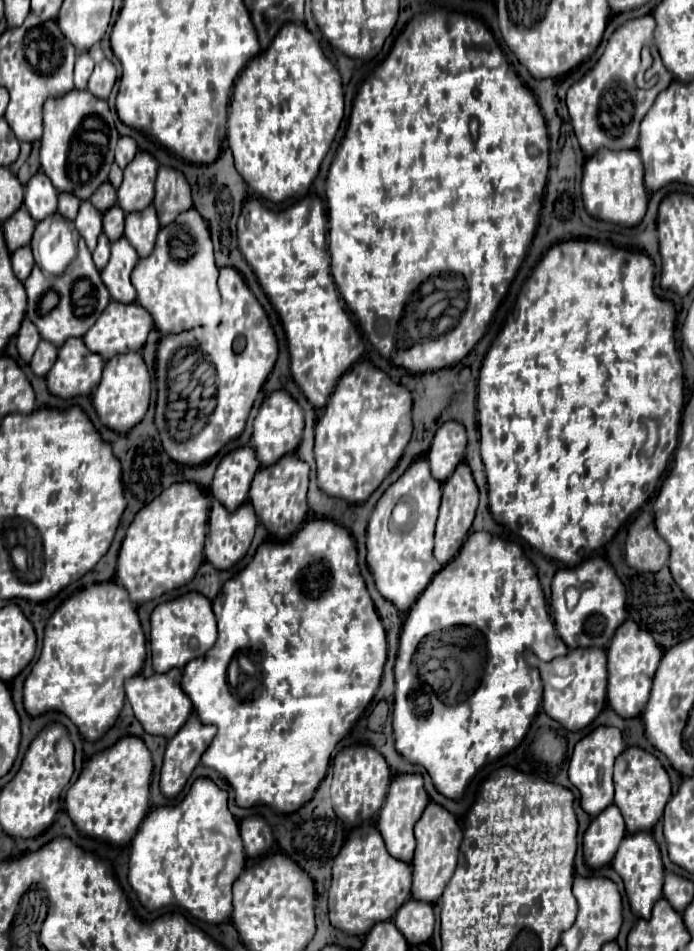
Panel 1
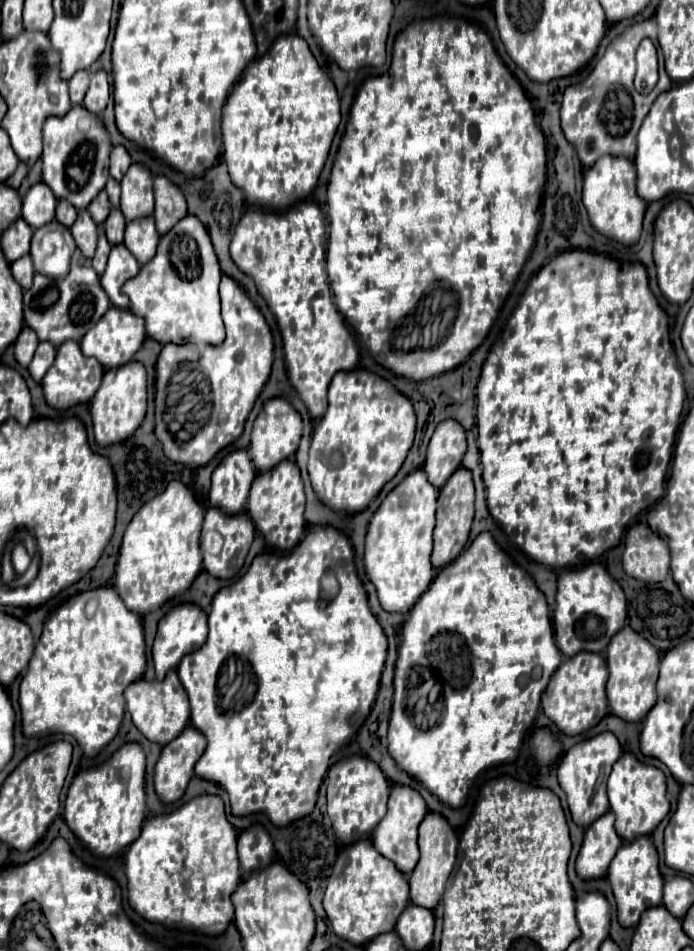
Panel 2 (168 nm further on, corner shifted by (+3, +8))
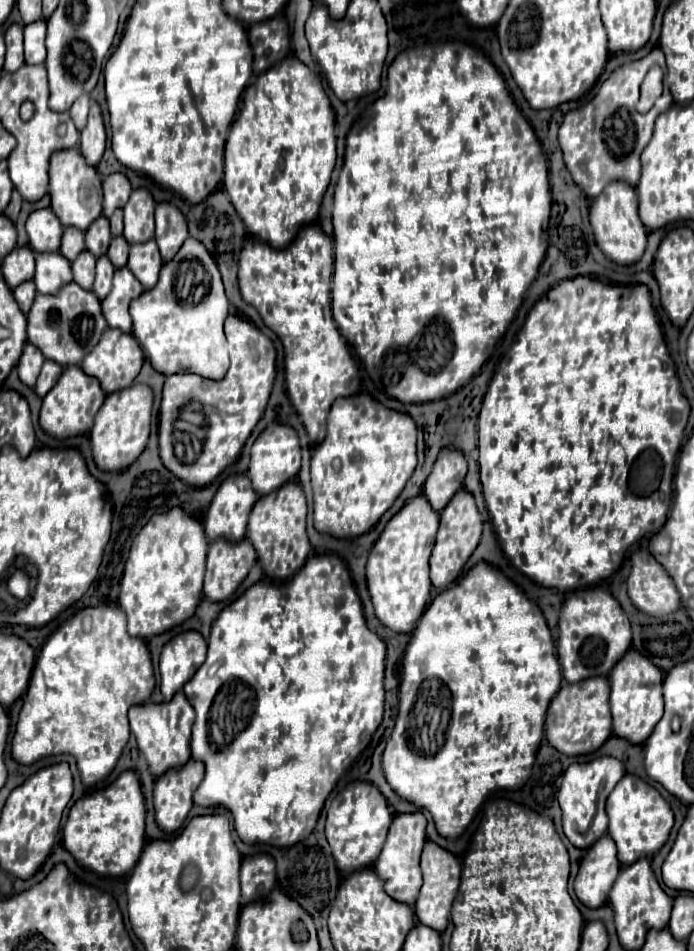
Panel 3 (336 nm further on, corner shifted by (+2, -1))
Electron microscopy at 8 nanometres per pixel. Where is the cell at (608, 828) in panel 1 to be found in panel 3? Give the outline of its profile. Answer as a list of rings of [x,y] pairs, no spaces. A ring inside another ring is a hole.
[[[605,834],[601,836],[583,858],[575,878],[575,894],[587,908],[599,908],[607,902],[607,894],[621,870],[617,860],[617,846]]]

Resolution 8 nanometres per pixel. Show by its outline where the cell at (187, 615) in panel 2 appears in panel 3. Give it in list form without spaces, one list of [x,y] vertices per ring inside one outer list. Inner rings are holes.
[[[183,632],[163,646],[159,672],[161,672],[161,692],[165,700],[173,698],[197,668],[205,662],[207,642],[199,632]]]

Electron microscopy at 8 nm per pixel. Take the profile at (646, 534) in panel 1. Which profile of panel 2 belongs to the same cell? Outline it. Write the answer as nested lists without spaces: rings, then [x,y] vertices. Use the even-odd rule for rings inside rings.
[[[636,523],[626,533],[622,565],[630,577],[646,583],[658,583],[670,571],[668,543],[646,523]]]

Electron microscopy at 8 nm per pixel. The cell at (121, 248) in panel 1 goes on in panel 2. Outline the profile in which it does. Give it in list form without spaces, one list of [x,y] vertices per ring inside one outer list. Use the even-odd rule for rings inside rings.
[[[122,243],[112,245],[108,265],[100,277],[100,283],[102,283],[102,287],[114,307],[120,307],[120,309],[128,307],[128,295],[122,291],[122,285],[130,277],[134,277],[138,273],[138,269],[140,269],[140,265],[132,257],[132,253],[128,253],[126,245],[122,245]]]

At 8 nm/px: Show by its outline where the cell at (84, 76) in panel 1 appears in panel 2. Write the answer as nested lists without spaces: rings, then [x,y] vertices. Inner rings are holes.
[[[80,69],[80,73],[74,73],[70,79],[70,101],[72,103],[82,103],[84,93],[88,89],[90,83],[90,71],[88,69]]]

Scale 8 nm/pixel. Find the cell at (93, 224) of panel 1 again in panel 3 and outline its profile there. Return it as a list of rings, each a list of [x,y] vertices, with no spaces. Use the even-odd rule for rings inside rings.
[[[85,250],[73,262],[73,282],[77,282],[83,290],[91,290],[93,278],[95,278],[95,256]]]

